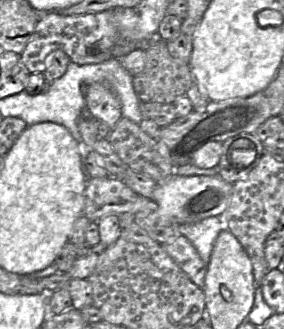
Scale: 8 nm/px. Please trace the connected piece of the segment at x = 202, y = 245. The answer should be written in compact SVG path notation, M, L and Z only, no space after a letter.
M218 216L177 226L178 234L184 235L192 243L206 264L209 263L217 236L224 229L226 228L223 217Z

